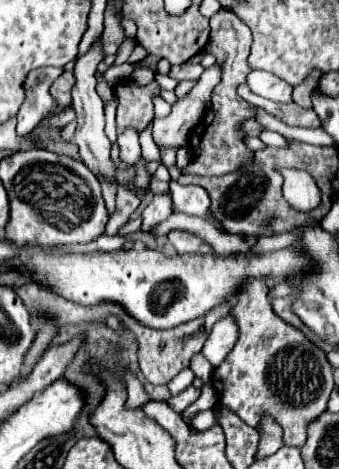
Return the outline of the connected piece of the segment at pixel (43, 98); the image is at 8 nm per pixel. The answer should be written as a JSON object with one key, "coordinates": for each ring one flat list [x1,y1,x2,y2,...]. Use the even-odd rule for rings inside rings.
{"coordinates":[[41,67,33,70,27,77,27,103,21,105,19,115,17,115,17,133,19,135,27,135,31,133,31,129,55,107,53,97,49,95,49,87,53,83,53,75,63,73,61,67]]}

